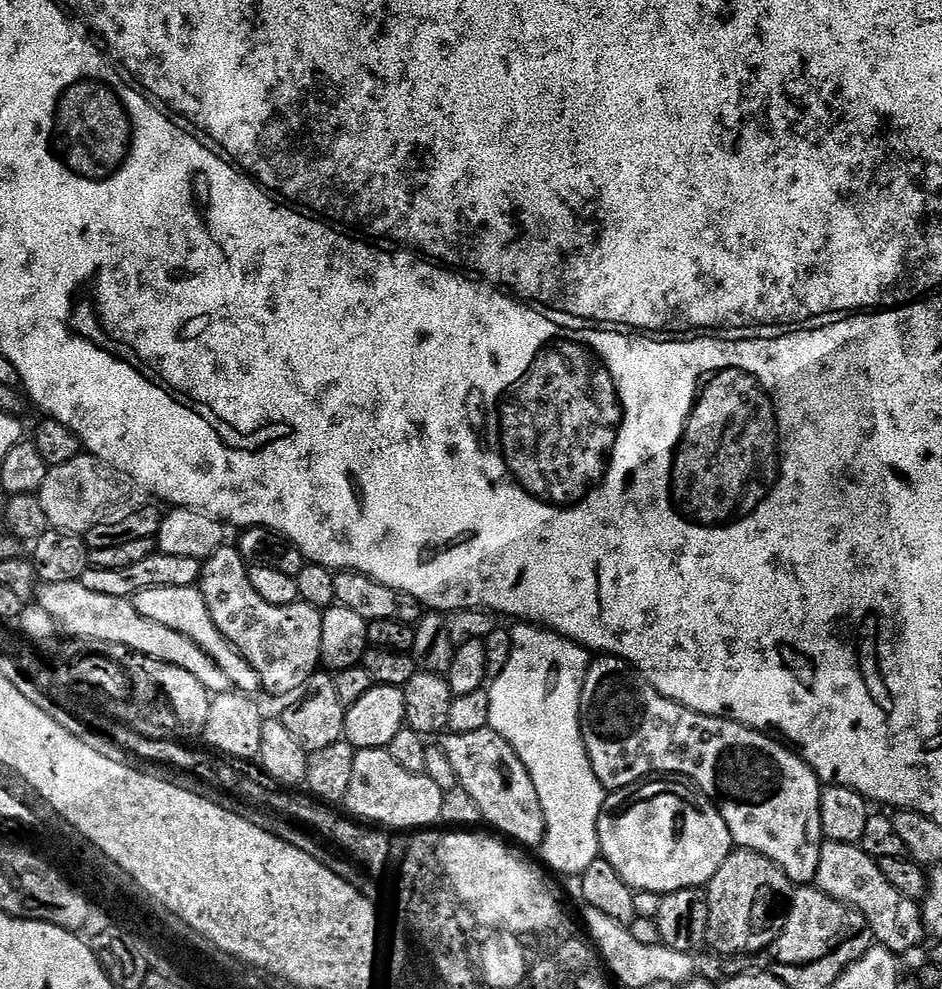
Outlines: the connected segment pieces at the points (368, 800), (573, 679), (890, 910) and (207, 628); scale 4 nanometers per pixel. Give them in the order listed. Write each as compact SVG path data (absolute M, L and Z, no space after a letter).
M362 748L356 752L349 790L344 796L343 803L348 804L349 810L353 812L353 814L351 813L353 817L361 816L361 818L356 817L361 821L373 820L376 824L385 824L386 827L392 828L388 830L424 830L427 829L424 828L427 824L437 823L440 820L444 794L445 792L435 782L430 782L428 776L415 776L406 770L402 770L402 766L398 766L398 762L394 762L394 758L390 758L387 750L383 748Z
M520 622L515 627L511 629L510 662L506 662L506 670L502 670L502 674L491 681L492 688L490 684L487 689L490 698L488 727L506 738L506 742L510 742L510 746L526 766L534 782L534 790L538 790L538 802L542 802L548 831L542 845L545 862L554 871L576 878L592 862L601 859L598 818L604 809L606 795L602 782L598 782L598 774L594 774L594 766L590 766L580 729L580 699L588 673L590 653L581 644L575 644L573 640L560 636L557 632L549 632L543 626Z
M827 841L818 858L818 874L814 884L830 898L841 900L848 907L860 912L862 918L866 918L879 947L903 954L926 940L921 905L898 894L898 890L894 890L894 886L886 882L886 876L882 874L878 861L867 856L857 845Z
M150 586L150 590L138 590L138 594L130 597L134 610L142 614L142 618L150 618L150 622L158 622L162 626L170 626L170 630L178 630L178 634L186 634L190 642L202 646L218 667L230 678L235 691L253 698L261 695L260 679L254 666L234 650L230 642L226 642L226 634L214 626L214 618L210 618L210 610L206 607L206 598L202 598L199 587L187 588L186 586Z

